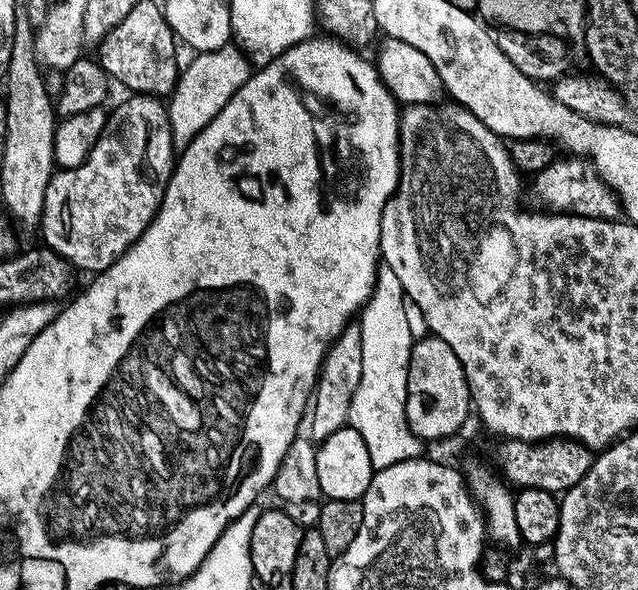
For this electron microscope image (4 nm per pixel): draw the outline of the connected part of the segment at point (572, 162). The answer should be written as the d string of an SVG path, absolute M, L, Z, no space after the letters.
M557 157L546 169L542 169L536 175L531 176L532 195L536 198L535 206L548 213L559 213L561 215L577 215L587 219L611 219L619 220L622 208L615 191L607 187L600 179L600 173L592 166L589 160L583 157Z

